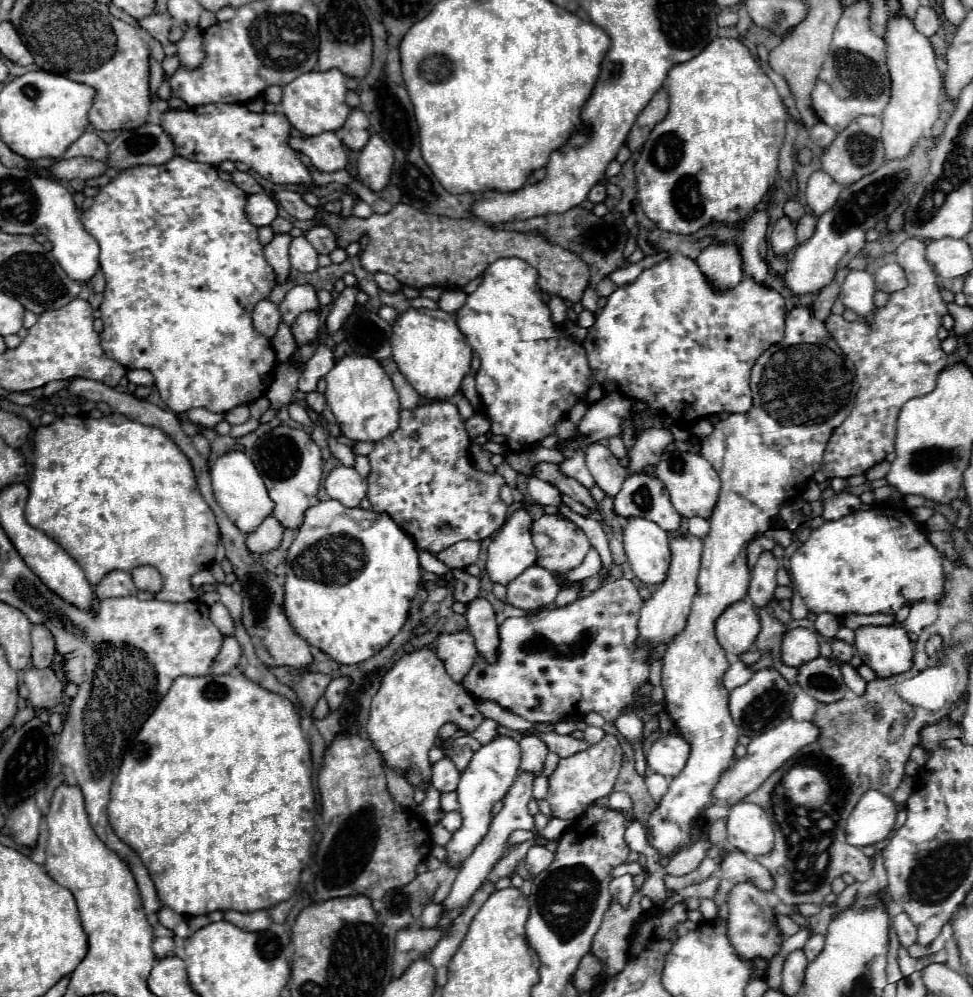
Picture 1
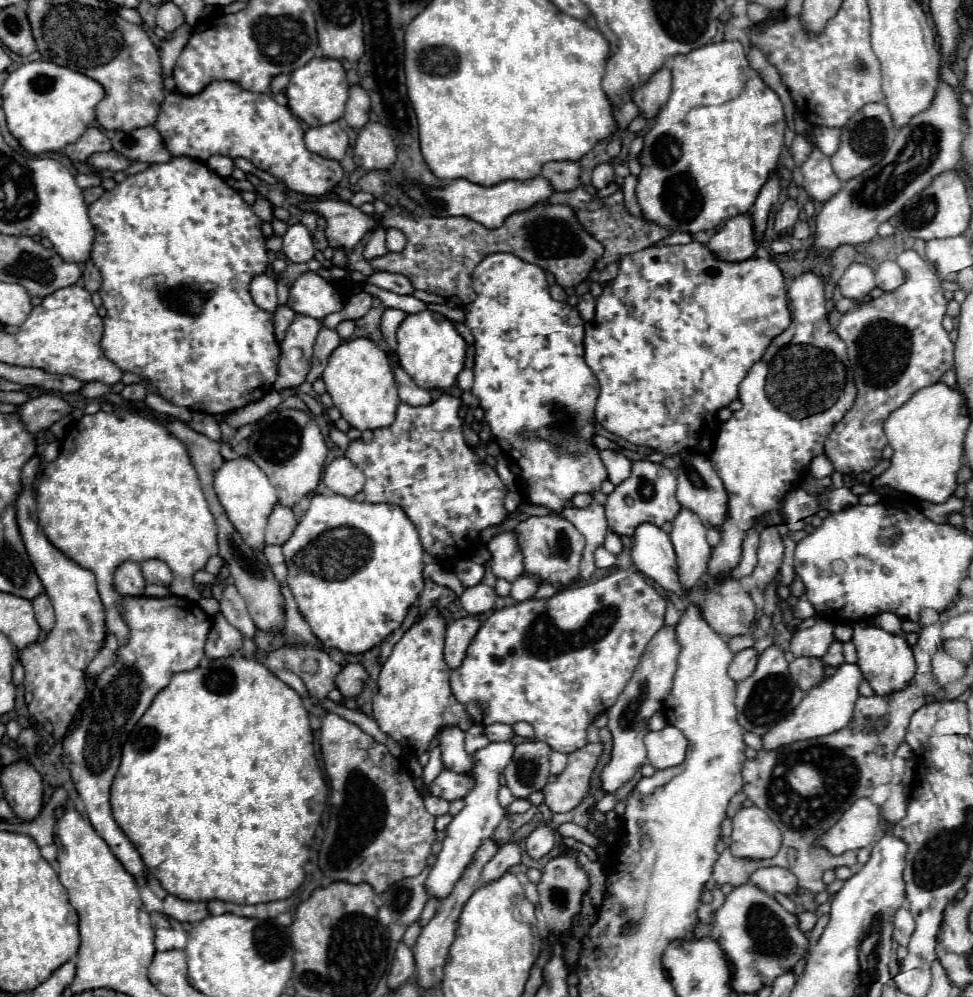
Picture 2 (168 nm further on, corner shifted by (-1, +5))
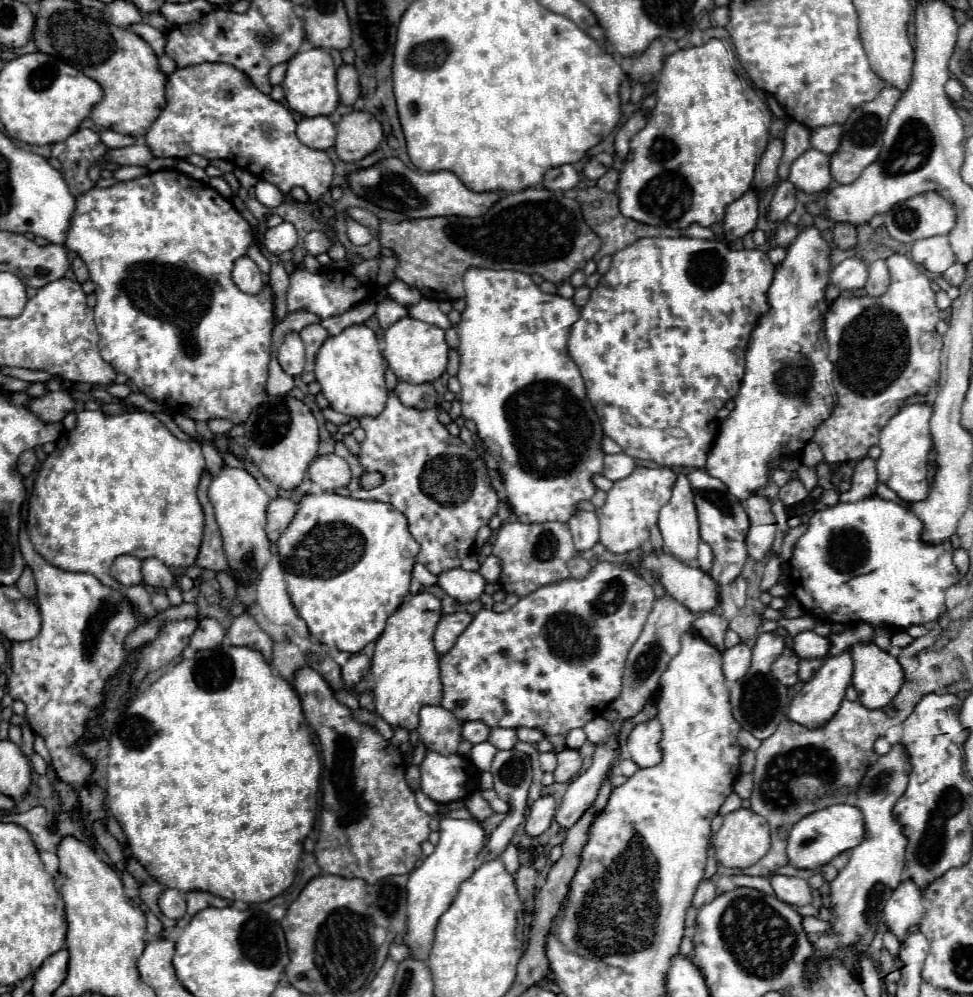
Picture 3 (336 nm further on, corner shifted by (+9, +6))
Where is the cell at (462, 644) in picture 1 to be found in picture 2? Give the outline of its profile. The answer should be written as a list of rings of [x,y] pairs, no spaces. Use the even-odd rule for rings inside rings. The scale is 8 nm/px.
[[[466,616],[466,618],[458,618],[454,622],[448,624],[446,630],[446,646],[444,646],[444,658],[448,668],[458,668],[466,648],[470,646],[472,638],[476,636],[480,628],[480,622],[474,616]]]

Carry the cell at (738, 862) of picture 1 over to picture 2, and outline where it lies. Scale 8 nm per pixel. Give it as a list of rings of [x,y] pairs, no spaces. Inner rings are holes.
[[[760,868],[752,874],[750,878],[758,888],[762,888],[764,892],[770,894],[792,894],[792,892],[800,892],[798,888],[798,878],[792,876],[790,870],[786,868]]]

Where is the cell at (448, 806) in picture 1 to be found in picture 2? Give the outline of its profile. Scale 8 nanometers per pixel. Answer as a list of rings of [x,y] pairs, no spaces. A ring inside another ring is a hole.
[[[444,768],[438,778],[430,784],[430,794],[444,798],[448,802],[464,798],[474,788],[474,778],[470,774],[458,774]]]

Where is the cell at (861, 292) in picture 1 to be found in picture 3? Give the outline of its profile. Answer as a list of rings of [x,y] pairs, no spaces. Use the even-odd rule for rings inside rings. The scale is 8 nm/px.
[[[856,257],[844,259],[830,273],[830,283],[834,287],[838,287],[840,291],[862,289],[866,279],[868,279],[868,267],[860,259],[856,259]]]

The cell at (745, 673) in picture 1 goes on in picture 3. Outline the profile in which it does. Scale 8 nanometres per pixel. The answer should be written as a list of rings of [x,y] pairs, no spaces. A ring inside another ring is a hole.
[[[740,643],[736,647],[730,647],[724,651],[724,663],[722,663],[722,671],[724,677],[728,681],[738,681],[746,675],[748,667],[750,667],[750,659],[752,659],[752,649],[746,643]]]

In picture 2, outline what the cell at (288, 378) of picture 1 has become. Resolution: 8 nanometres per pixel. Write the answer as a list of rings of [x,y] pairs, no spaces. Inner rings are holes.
[[[298,314],[296,320],[286,330],[286,338],[282,340],[282,356],[280,356],[280,368],[278,368],[278,380],[274,382],[276,390],[284,388],[296,388],[306,380],[306,374],[310,372],[310,360],[312,360],[312,346],[322,328],[320,320],[314,320],[310,316]]]

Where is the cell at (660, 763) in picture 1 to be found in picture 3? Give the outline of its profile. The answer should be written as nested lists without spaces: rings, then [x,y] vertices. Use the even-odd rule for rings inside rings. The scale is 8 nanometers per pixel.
[[[650,719],[646,723],[636,725],[626,739],[626,749],[632,761],[638,767],[654,767],[656,763],[660,763],[662,759],[660,739],[662,739],[662,727],[658,719]]]

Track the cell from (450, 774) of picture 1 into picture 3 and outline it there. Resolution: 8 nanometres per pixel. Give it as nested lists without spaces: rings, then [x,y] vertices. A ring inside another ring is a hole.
[[[422,707],[418,733],[426,749],[440,755],[458,753],[460,731],[460,721],[450,711],[444,711],[444,707]]]

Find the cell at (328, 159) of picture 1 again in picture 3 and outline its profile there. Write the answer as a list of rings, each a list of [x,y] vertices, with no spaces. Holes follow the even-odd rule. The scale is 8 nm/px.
[[[304,117],[298,123],[296,135],[306,147],[326,151],[336,141],[336,127],[328,117]]]

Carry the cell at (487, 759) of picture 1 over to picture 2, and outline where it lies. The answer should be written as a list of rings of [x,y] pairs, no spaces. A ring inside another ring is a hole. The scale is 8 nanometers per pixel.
[[[492,742],[486,748],[482,748],[480,752],[476,752],[474,758],[474,768],[472,768],[472,776],[476,780],[476,788],[464,798],[466,806],[464,810],[454,816],[454,820],[446,826],[446,838],[444,838],[444,848],[436,858],[436,864],[432,866],[428,878],[426,878],[426,892],[432,898],[446,898],[450,896],[450,892],[454,890],[456,882],[462,878],[464,870],[470,866],[476,850],[480,848],[480,844],[484,840],[490,840],[496,826],[500,824],[500,820],[504,818],[506,810],[498,804],[498,786],[500,786],[500,774],[504,772],[506,764],[512,760],[514,754],[514,744],[512,742]]]

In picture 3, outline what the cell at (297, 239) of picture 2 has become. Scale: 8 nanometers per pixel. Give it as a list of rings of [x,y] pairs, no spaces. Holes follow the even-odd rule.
[[[286,221],[272,227],[272,229],[266,229],[266,233],[264,233],[264,245],[274,255],[282,255],[286,251],[292,251],[296,241],[298,241],[296,227]]]

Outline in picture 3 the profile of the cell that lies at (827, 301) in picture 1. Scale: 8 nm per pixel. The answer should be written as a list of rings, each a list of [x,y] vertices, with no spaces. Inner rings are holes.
[[[838,223],[834,227],[834,235],[832,241],[838,249],[852,249],[856,245],[856,229],[852,225],[842,225]]]

